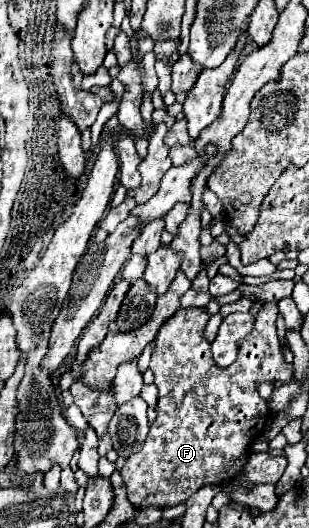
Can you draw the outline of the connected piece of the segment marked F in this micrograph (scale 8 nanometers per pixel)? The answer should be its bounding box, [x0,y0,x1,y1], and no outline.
[121,304,293,506]

